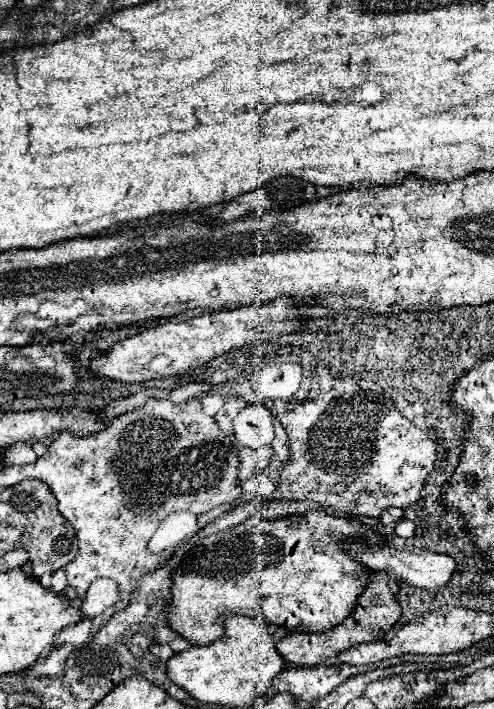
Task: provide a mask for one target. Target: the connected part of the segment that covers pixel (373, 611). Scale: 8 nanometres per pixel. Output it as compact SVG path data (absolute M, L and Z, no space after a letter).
M370 571L368 585L366 585L364 593L358 597L354 611L340 625L336 625L334 629L322 631L322 633L290 633L290 635L286 635L284 639L280 639L276 643L278 653L290 665L298 665L298 667L304 667L306 665L306 667L312 667L312 665L318 665L318 659L322 659L322 661L332 659L338 653L342 653L344 649L350 649L352 645L358 645L358 643L364 643L364 641L390 639L390 631L400 623L402 613L396 601L396 595L390 590L390 583L392 583L392 579L386 573Z

